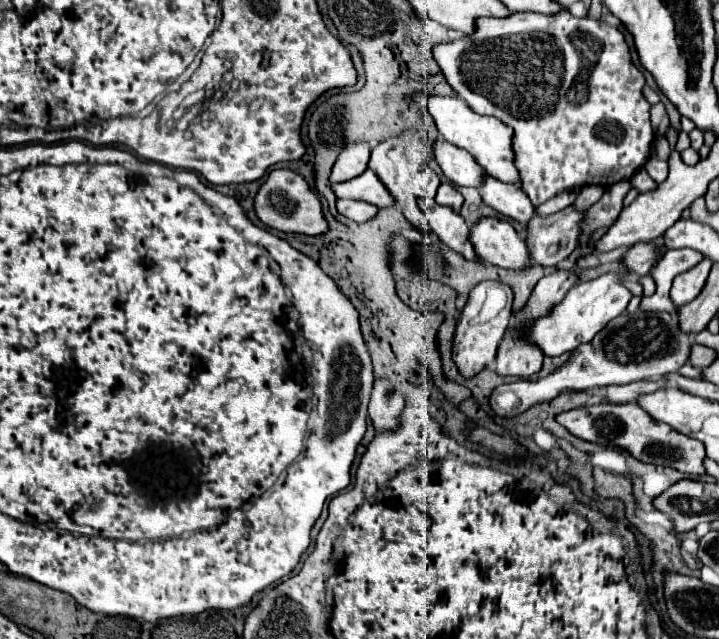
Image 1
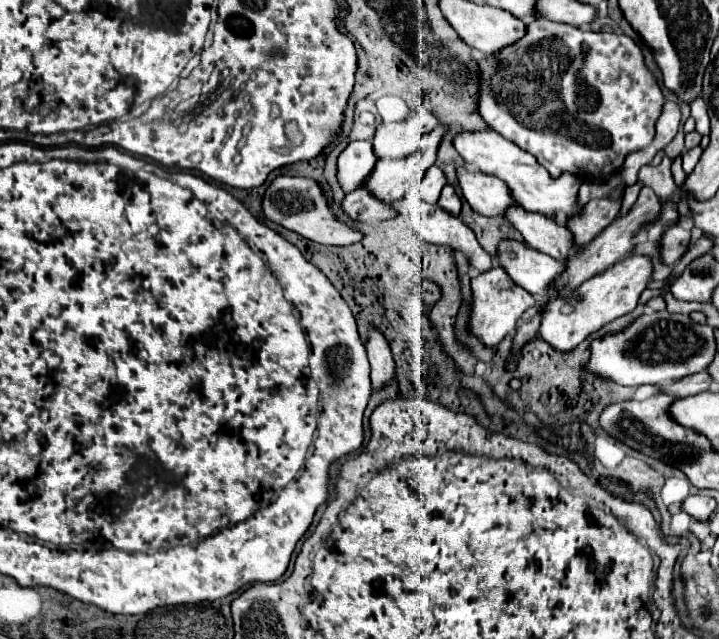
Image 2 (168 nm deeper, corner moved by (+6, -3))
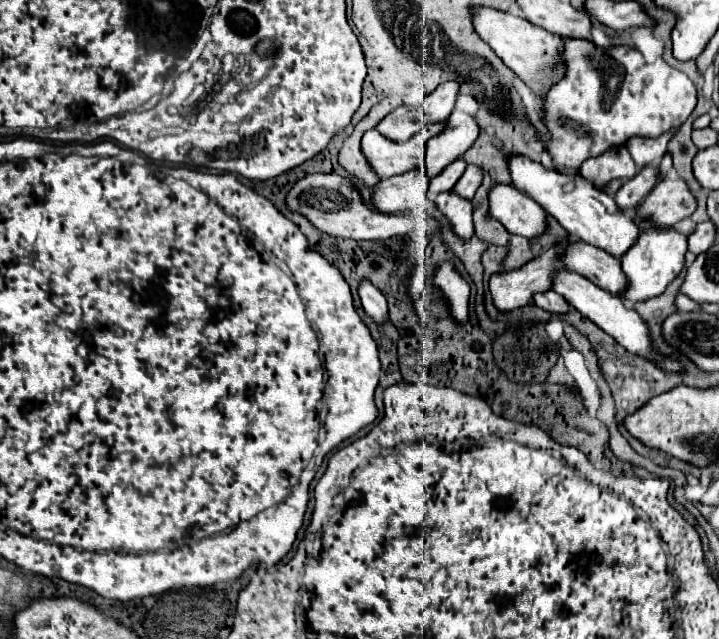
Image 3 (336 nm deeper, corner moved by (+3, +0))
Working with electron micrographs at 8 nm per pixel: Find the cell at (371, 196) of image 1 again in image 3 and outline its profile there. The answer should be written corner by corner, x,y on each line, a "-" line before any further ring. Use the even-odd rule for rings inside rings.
453,112
447,118
447,128
439,132
439,136
431,138
425,154
425,170
427,176
437,176
447,164
463,156
463,152
477,140
479,126
473,116
465,112

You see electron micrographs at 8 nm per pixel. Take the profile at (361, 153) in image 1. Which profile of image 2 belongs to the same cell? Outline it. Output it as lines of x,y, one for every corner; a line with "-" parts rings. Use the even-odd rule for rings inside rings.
352,141
338,157
338,179
340,179
342,187
344,187
344,191
350,193
350,191
360,189
366,183
366,179
370,177
372,167
376,165
376,161
378,161
378,157
374,155
372,141

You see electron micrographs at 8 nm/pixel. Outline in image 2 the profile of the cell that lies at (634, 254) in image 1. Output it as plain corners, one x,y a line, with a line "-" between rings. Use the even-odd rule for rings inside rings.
680,225
670,227
662,237
662,259
668,265
674,265
692,243
692,231
684,229

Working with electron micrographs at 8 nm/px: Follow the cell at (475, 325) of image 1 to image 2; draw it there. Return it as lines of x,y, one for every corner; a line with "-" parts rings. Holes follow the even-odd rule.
492,267
490,271
474,271
472,273
472,291
474,291
474,305
472,305
472,319
470,319
470,331
482,339
484,345
496,347
500,339
508,333
512,333
522,319
524,311
530,307
536,307
534,297
518,287
510,275
502,267

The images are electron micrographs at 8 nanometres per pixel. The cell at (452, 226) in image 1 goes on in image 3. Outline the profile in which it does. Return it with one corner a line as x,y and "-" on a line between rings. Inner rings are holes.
451,190
451,192
439,194
435,198
435,206
449,220
453,232
459,234
463,240
471,238
471,234
475,234
475,228
473,228
473,222
471,222
471,202
469,200
459,198

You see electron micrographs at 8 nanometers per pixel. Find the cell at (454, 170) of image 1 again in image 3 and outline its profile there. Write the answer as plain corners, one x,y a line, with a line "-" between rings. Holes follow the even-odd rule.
493,184
489,190
489,212
511,234
533,238
545,230
545,210
511,184

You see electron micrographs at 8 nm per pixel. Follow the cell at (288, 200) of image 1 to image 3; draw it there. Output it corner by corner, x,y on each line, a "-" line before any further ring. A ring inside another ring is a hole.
309,174
299,180
285,196
285,204
291,212
305,216
317,230
335,238
353,240
387,240
397,234
407,234
415,228
415,220
401,214
383,214
369,208
351,186
351,182
337,174

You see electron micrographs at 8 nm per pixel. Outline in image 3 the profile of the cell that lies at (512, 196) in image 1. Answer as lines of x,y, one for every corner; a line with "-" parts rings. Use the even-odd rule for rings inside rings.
579,240
579,244
571,244
571,252
567,252
567,268
589,278
593,284
611,294
619,294
627,286
621,262
583,240

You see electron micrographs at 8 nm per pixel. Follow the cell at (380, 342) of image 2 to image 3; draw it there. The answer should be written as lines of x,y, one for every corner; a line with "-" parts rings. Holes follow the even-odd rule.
361,282
361,286
359,286
359,298
361,298
363,310
367,312
367,316
377,326
383,326
383,324
389,322
389,312
387,312
385,296
371,282

